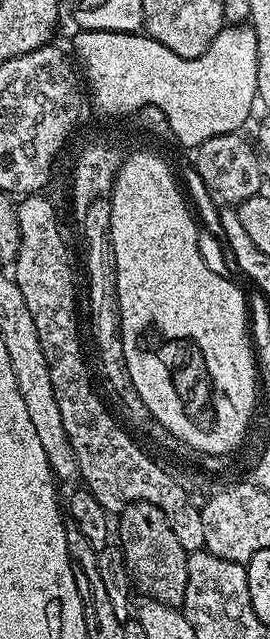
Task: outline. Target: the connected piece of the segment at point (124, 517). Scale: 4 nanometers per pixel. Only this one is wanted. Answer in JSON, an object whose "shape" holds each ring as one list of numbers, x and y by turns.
{"shape":[[135,501,117,514,119,538,117,544,123,550,123,561,127,564,134,588,143,592,148,601,165,605,182,606,185,599,185,583,189,583,188,553,181,547,165,511,148,501]]}

